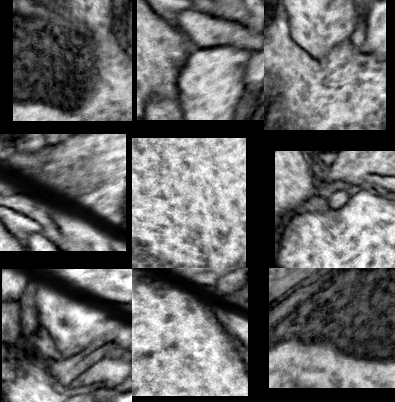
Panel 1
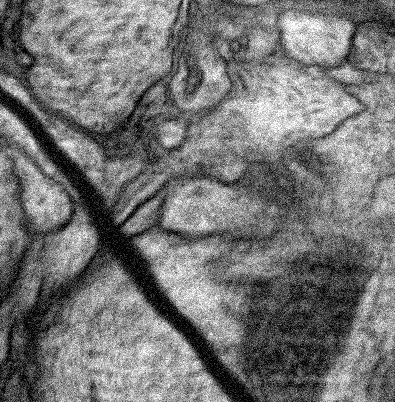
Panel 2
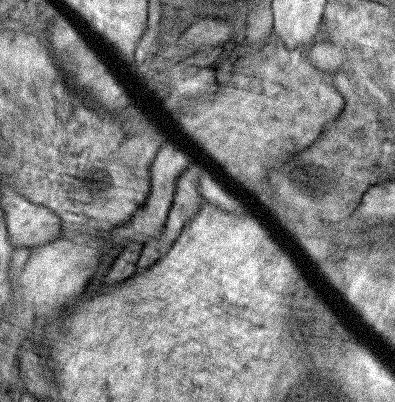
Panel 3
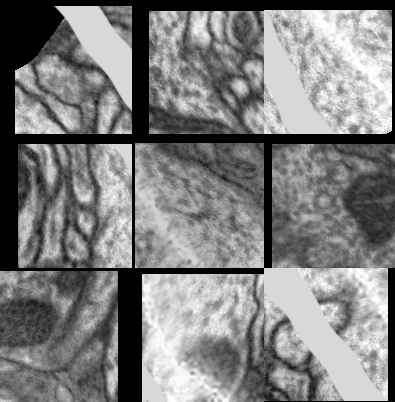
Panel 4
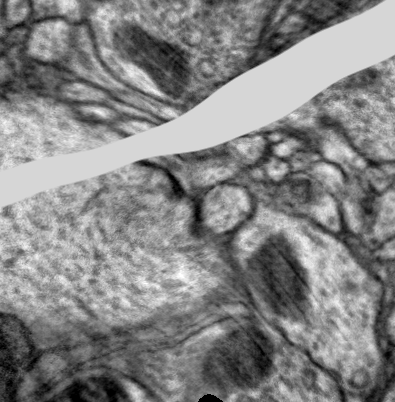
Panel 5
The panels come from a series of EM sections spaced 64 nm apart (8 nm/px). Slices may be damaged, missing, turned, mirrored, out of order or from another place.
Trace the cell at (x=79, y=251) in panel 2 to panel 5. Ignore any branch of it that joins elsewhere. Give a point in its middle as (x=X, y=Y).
(x=48, y=41)

